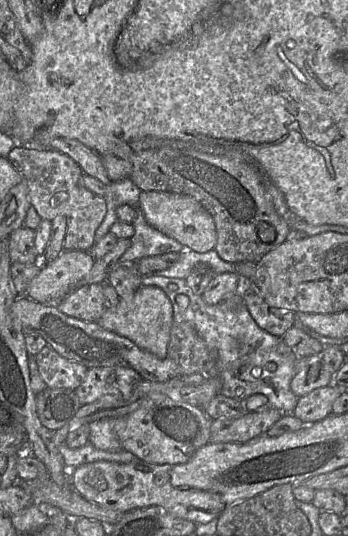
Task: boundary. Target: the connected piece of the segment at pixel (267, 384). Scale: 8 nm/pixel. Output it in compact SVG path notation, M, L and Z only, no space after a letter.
M149 275L142 278L141 286L164 290L173 305L173 321L191 324L206 342L216 358L222 395L245 401L250 395L263 394L268 397L273 408L283 414L292 413L299 399L290 387L298 357L282 338L260 328L245 304L234 311L224 309L219 304L209 305L202 296L193 293L186 279Z

